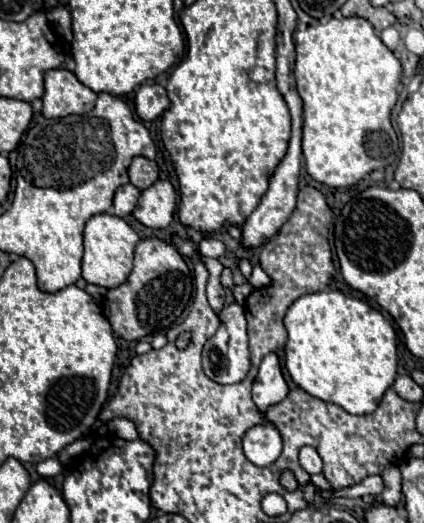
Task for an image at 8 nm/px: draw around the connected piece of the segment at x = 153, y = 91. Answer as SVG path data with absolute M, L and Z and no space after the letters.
M142 84L136 90L136 96L134 96L136 114L146 122L156 120L168 108L168 104L170 100L166 96L166 90L158 84Z

